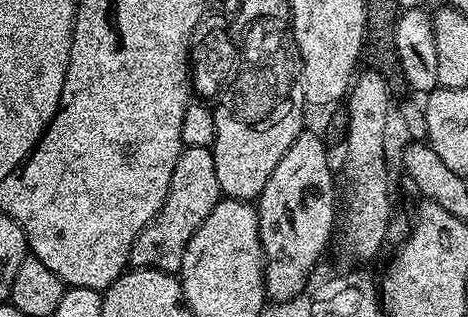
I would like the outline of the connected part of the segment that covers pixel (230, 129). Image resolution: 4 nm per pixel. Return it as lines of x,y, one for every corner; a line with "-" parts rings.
303,84
293,90
293,98
289,98
289,106
284,106
283,113
277,117
277,126
269,126
269,130
248,130
246,126
237,126
233,118
213,110
215,116
215,140
211,147
215,160
215,176
219,176
219,188
227,198
256,200
260,198
267,180
271,180
271,172
275,172
275,164
283,160
283,152
295,144
295,140
303,133
301,121
305,118
307,103
303,96

